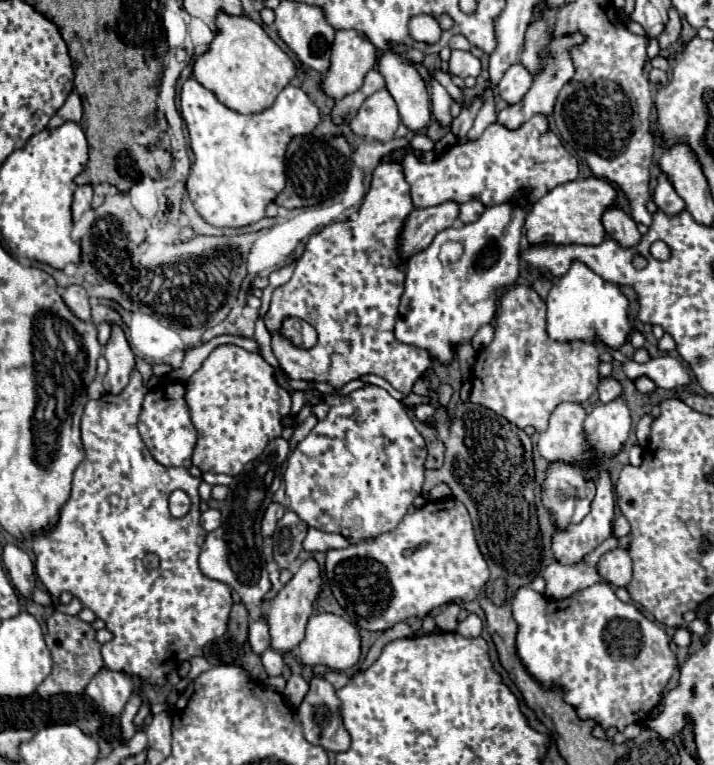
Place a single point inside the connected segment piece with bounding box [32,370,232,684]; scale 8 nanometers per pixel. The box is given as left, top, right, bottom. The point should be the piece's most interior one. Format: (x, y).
(117, 512)

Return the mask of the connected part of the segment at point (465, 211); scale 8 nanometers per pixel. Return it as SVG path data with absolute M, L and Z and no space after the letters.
M470 200L470 202L460 206L460 218L462 218L462 222L468 224L472 220L478 220L484 210L486 208L484 208L484 204L480 204L480 200Z

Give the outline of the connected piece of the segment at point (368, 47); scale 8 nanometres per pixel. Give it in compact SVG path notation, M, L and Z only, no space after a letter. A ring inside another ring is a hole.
M338 30L332 46L332 64L322 78L322 92L334 100L344 98L346 94L356 92L362 86L362 80L368 70L376 64L376 48L368 42L368 38L356 30Z

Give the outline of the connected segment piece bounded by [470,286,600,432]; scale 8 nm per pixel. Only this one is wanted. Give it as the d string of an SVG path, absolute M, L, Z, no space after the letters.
M514 286L500 298L500 312L496 316L494 340L490 346L482 348L476 356L476 364L472 368L472 390L470 402L486 406L496 414L504 416L508 422L518 428L534 426L536 432L544 432L548 428L548 418L560 402L584 402L598 388L600 374L600 350L592 342L572 340L572 342L556 342L546 332L546 304L534 292L532 286Z

